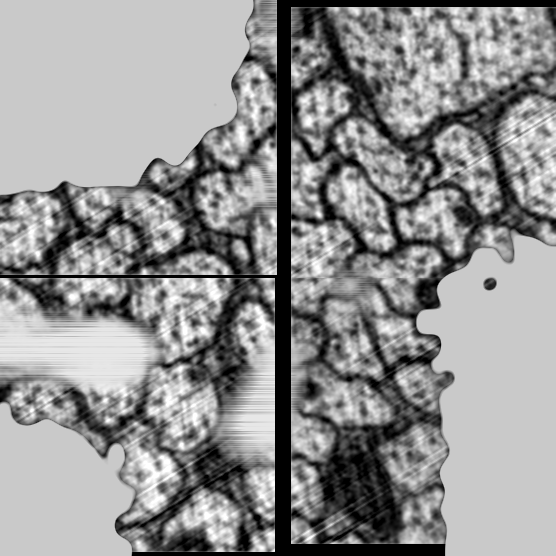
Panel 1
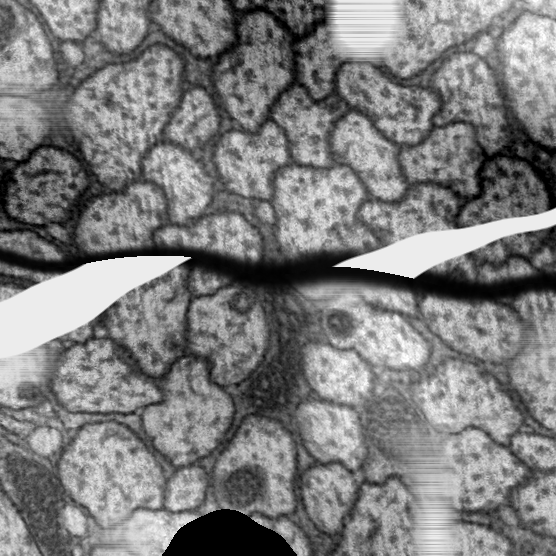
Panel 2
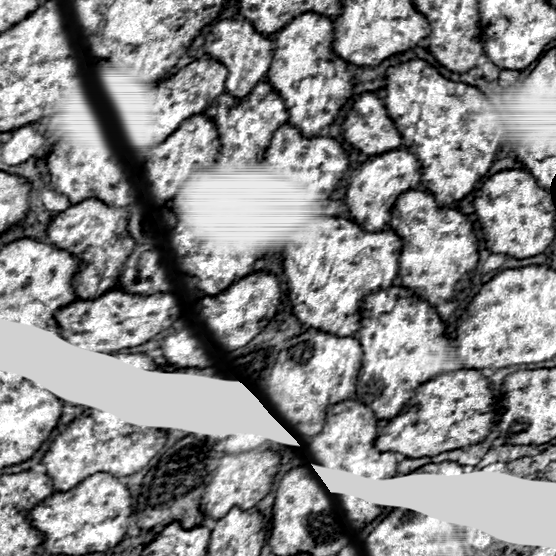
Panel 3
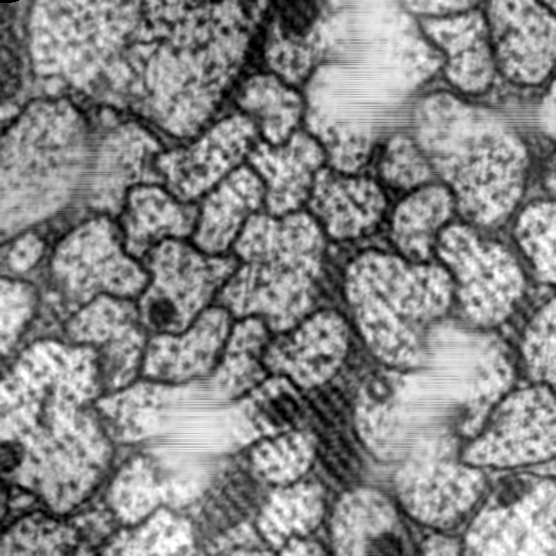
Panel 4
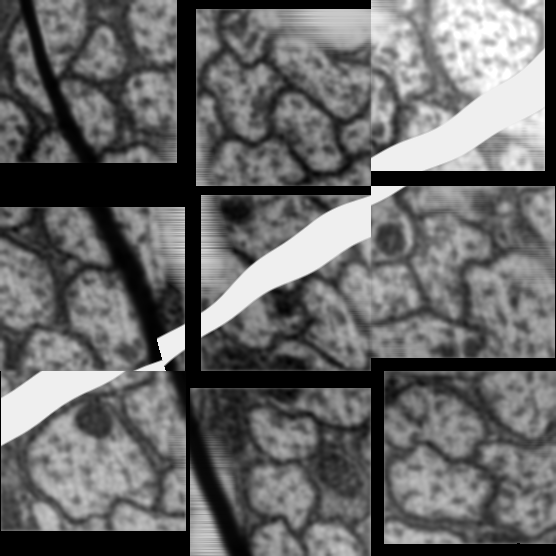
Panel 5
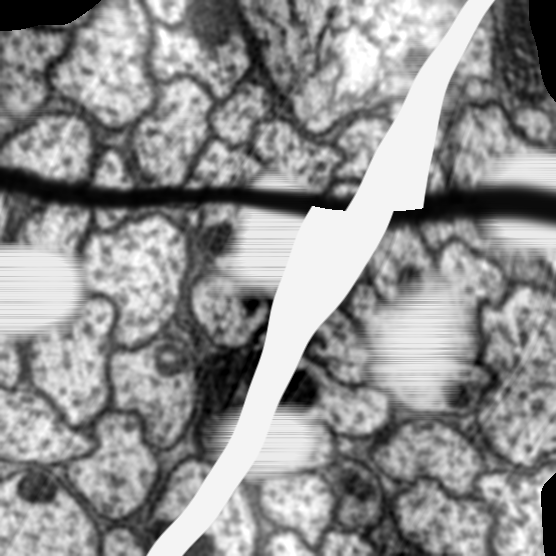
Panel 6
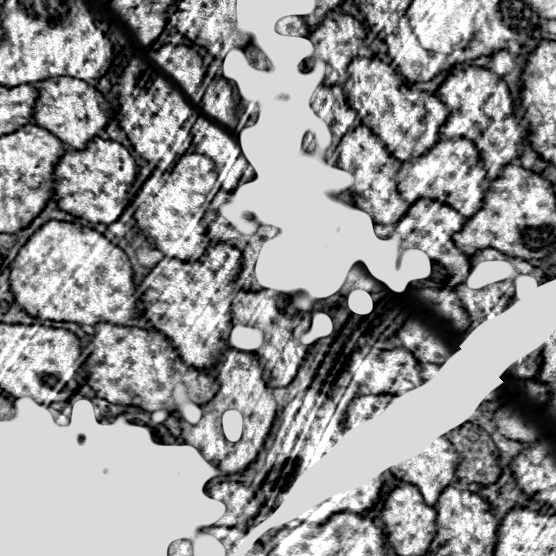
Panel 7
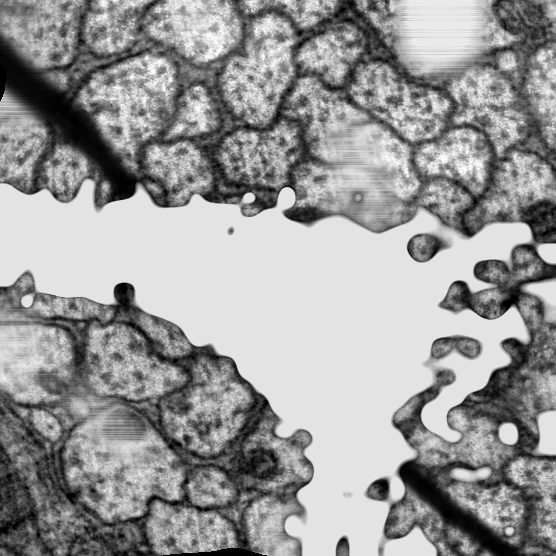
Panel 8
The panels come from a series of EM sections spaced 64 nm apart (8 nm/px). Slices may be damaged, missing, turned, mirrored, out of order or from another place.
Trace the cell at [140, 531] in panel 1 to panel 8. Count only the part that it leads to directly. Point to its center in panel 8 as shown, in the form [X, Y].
[208, 486]

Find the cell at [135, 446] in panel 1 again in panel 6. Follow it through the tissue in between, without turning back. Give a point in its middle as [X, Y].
[114, 480]

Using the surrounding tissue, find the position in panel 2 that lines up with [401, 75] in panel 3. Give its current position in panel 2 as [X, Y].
[174, 62]

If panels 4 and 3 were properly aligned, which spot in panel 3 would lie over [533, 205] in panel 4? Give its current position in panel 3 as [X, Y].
[496, 176]

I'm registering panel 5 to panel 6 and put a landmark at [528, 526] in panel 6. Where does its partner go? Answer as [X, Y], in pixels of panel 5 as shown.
[536, 493]

